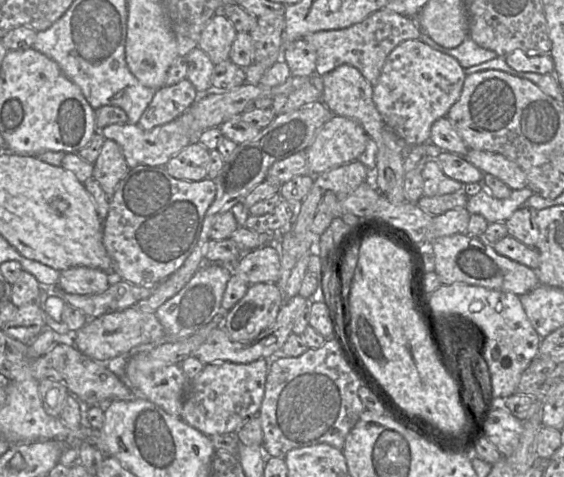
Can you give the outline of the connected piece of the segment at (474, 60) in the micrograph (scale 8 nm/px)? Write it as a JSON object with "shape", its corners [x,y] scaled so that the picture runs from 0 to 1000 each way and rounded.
{"shape":[[[746,69],[743,82],[764,101],[807,122],[823,145],[867,128],[883,117],[876,107],[851,99],[830,78],[807,101],[784,99],[754,69]]]}

